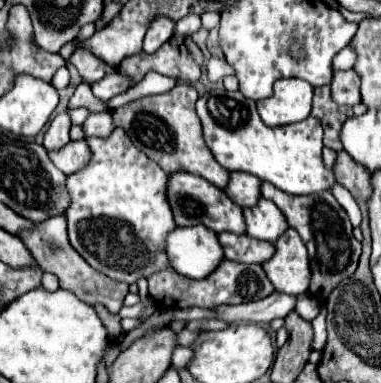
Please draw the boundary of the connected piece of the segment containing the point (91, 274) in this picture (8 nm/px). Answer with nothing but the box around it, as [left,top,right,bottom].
[19,216,129,314]

